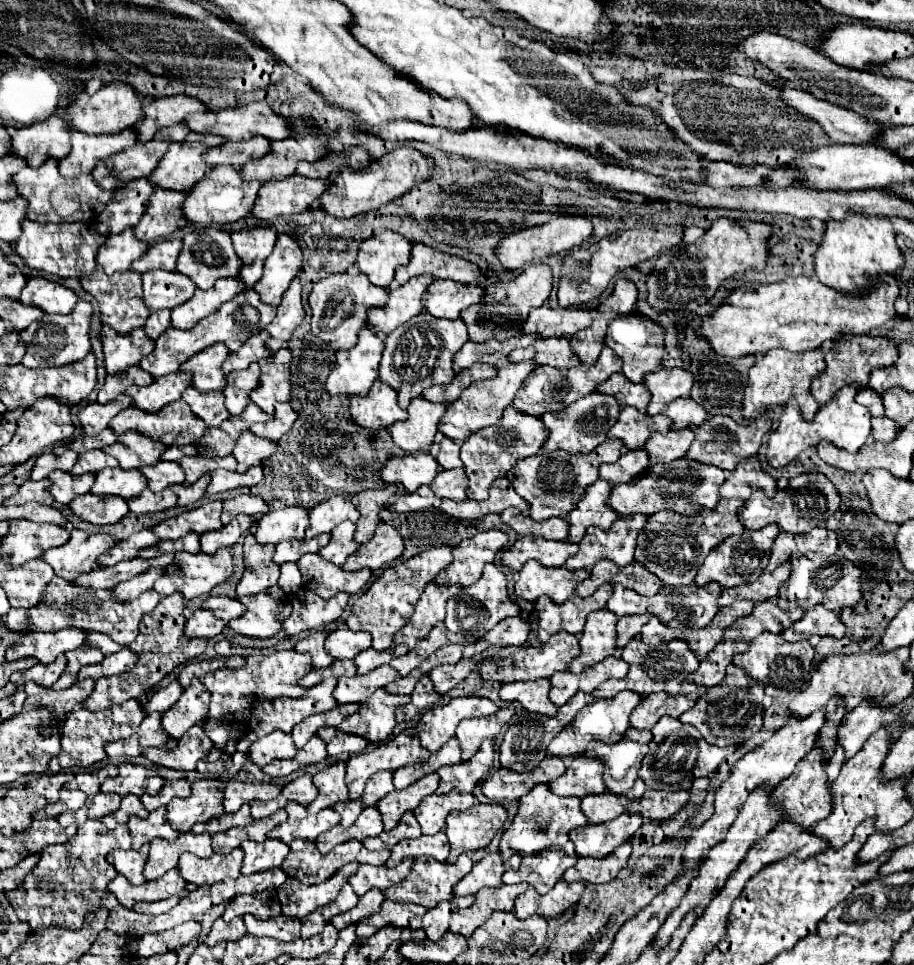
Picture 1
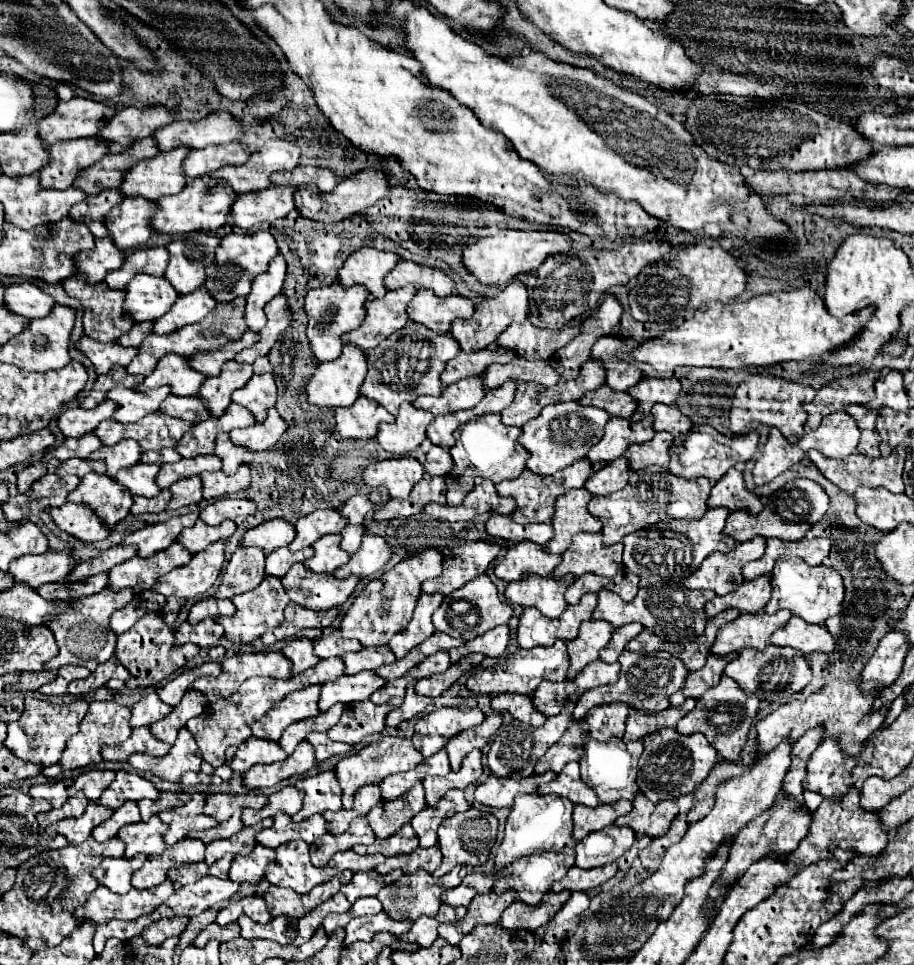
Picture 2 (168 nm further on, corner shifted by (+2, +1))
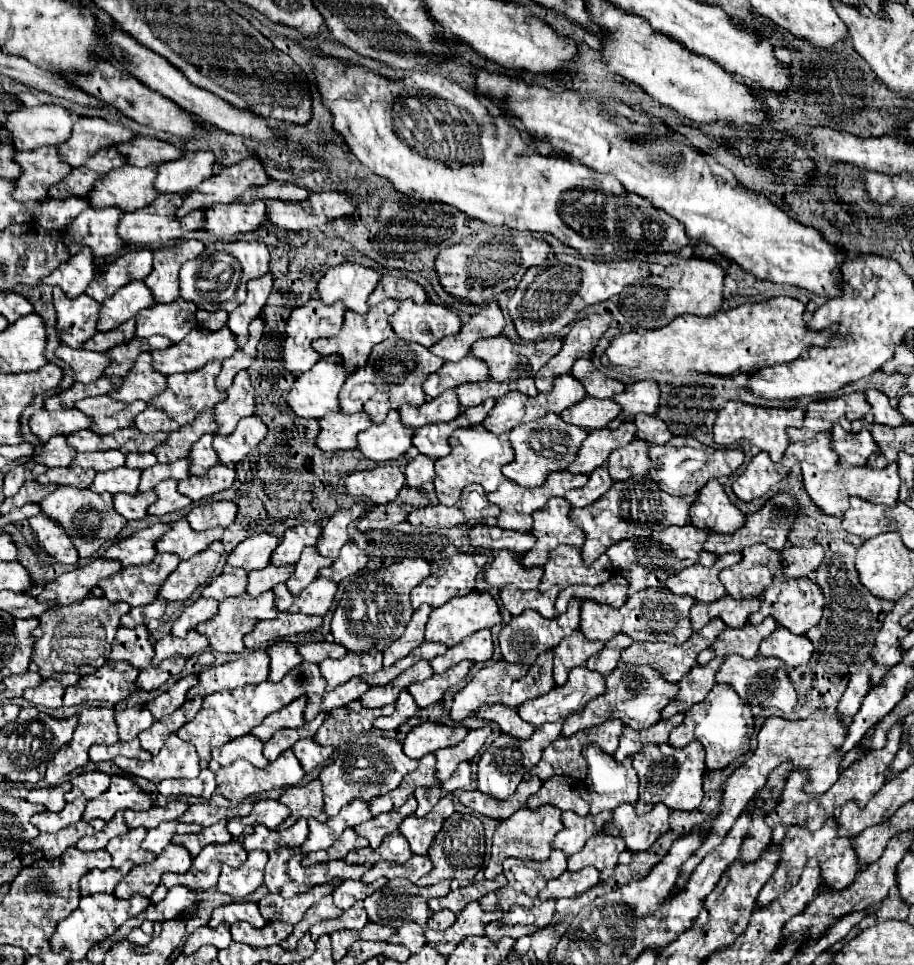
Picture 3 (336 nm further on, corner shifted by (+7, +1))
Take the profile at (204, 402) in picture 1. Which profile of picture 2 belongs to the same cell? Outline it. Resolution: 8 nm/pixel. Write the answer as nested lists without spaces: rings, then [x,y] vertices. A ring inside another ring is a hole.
[[[168,396],[162,406],[160,406],[162,412],[174,416],[174,418],[182,418],[190,424],[198,424],[202,420],[206,420],[210,416],[210,412],[206,412],[204,408],[204,402],[200,398],[194,398],[194,396]]]

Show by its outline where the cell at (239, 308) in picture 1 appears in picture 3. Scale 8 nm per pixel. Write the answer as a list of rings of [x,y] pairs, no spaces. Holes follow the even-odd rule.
[[[135,340],[135,342],[125,342],[125,344],[121,344],[121,346],[115,346],[113,350],[111,350],[111,358],[113,358],[113,362],[111,362],[111,366],[107,366],[107,370],[105,370],[105,374],[107,376],[125,376],[125,374],[129,374],[129,370],[133,368],[133,364],[135,364],[135,360],[137,360],[137,356],[143,352],[143,344],[141,344],[141,340]]]

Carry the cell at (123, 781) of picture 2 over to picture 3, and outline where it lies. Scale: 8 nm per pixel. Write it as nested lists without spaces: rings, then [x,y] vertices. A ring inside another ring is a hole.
[[[111,776],[111,786],[99,796],[87,802],[87,808],[83,812],[83,820],[103,818],[111,820],[117,810],[149,810],[153,806],[153,800],[147,792],[143,792],[131,778],[127,776]]]

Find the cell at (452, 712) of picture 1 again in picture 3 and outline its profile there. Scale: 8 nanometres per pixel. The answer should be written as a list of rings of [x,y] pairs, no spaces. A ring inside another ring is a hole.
[[[423,722],[419,726],[415,726],[405,742],[403,742],[403,750],[409,758],[421,758],[425,754],[431,754],[439,748],[447,748],[447,746],[455,746],[459,744],[465,736],[467,736],[469,728],[465,726],[447,726],[447,724],[439,724],[439,722]]]

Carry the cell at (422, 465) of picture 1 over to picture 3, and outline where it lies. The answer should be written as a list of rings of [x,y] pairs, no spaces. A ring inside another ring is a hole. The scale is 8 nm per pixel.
[[[377,466],[375,470],[353,472],[347,476],[345,488],[351,496],[367,496],[375,504],[387,504],[397,498],[399,490],[405,486],[405,474],[399,466]]]

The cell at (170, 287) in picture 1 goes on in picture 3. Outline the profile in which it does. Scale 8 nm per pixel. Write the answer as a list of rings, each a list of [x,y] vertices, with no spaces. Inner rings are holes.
[[[129,282],[129,286],[123,286],[117,294],[113,294],[113,298],[107,298],[101,304],[101,318],[97,326],[101,332],[113,330],[153,304],[153,292],[145,286],[145,282]]]

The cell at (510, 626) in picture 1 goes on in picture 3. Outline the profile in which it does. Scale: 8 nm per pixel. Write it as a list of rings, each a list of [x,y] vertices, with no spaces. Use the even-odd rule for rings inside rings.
[[[481,630],[481,632],[465,638],[465,642],[461,642],[461,646],[453,646],[443,656],[435,656],[431,660],[431,666],[435,672],[445,672],[447,668],[459,664],[461,660],[485,662],[491,656],[493,656],[491,630]]]

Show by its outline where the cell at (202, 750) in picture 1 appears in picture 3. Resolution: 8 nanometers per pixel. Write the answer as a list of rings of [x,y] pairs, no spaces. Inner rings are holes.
[[[171,734],[157,756],[149,762],[141,762],[135,758],[117,756],[113,760],[121,770],[147,778],[159,784],[165,778],[197,778],[199,774],[199,758],[193,750],[193,744],[181,740],[177,734]]]

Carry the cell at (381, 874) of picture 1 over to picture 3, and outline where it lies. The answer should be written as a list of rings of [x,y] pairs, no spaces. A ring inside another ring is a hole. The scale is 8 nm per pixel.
[[[379,878],[377,882],[373,884],[365,884],[361,880],[345,880],[341,882],[335,890],[333,890],[333,902],[337,908],[341,910],[347,910],[351,908],[357,900],[365,900],[371,892],[379,890],[387,880],[385,878]]]

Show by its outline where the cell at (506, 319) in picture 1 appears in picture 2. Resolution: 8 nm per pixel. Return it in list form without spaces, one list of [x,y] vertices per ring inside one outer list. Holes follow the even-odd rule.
[[[514,280],[496,298],[484,300],[476,308],[476,312],[474,312],[474,316],[470,320],[456,320],[452,324],[450,334],[452,334],[454,340],[458,340],[460,350],[470,354],[470,352],[476,352],[476,350],[482,350],[482,348],[490,346],[496,340],[496,336],[506,328],[506,324],[524,322],[526,318],[528,318],[528,290],[526,290],[526,286],[522,282]]]

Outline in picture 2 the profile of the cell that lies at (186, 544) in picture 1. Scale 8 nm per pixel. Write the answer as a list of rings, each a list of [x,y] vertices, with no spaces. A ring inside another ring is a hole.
[[[174,542],[174,546],[158,552],[152,558],[134,556],[132,560],[114,566],[108,572],[108,588],[114,592],[130,588],[134,594],[140,594],[142,590],[150,590],[158,580],[158,576],[168,574],[178,566],[186,566],[190,558],[192,558],[190,552],[178,542]]]

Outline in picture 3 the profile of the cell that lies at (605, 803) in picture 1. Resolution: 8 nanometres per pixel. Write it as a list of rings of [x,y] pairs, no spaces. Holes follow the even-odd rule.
[[[563,812],[561,816],[563,820],[563,830],[561,834],[557,834],[557,838],[553,840],[553,848],[563,850],[567,856],[575,854],[577,850],[581,850],[581,846],[593,836],[597,834],[601,828],[595,824],[594,816],[577,816],[573,812]]]

